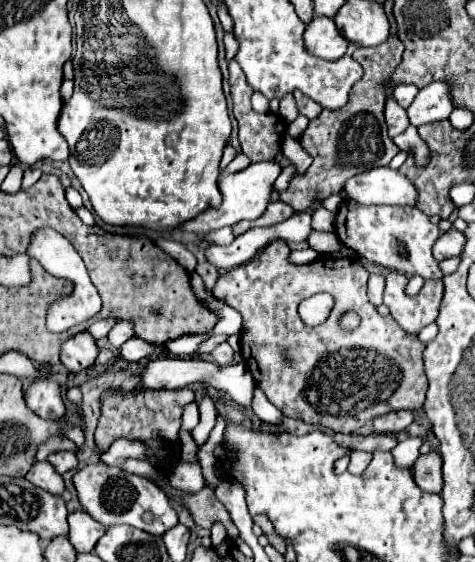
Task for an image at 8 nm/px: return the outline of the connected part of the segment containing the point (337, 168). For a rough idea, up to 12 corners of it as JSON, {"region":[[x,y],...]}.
{"region":[[399,37],[357,47],[365,75],[345,107],[301,133],[313,157],[279,195],[313,211],[351,175],[389,165],[387,81]]}

